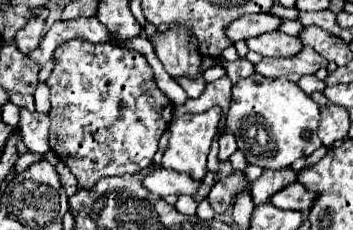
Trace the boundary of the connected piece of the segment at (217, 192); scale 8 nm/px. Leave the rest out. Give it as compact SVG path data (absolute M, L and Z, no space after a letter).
M235 170L231 176L221 178L217 184L213 184L209 192L209 202L215 212L225 212L227 206L233 204L233 198L241 192L249 192L249 180L245 176L245 170Z

